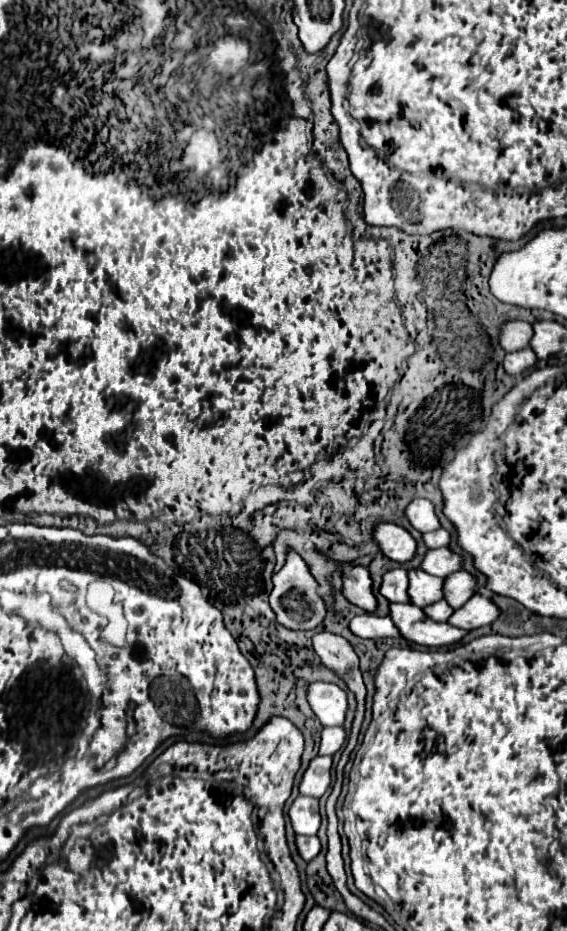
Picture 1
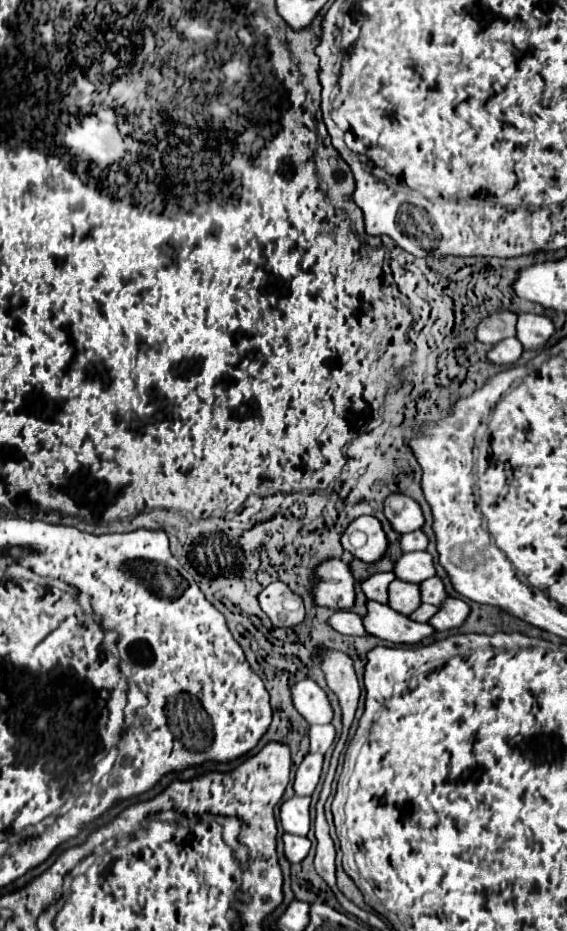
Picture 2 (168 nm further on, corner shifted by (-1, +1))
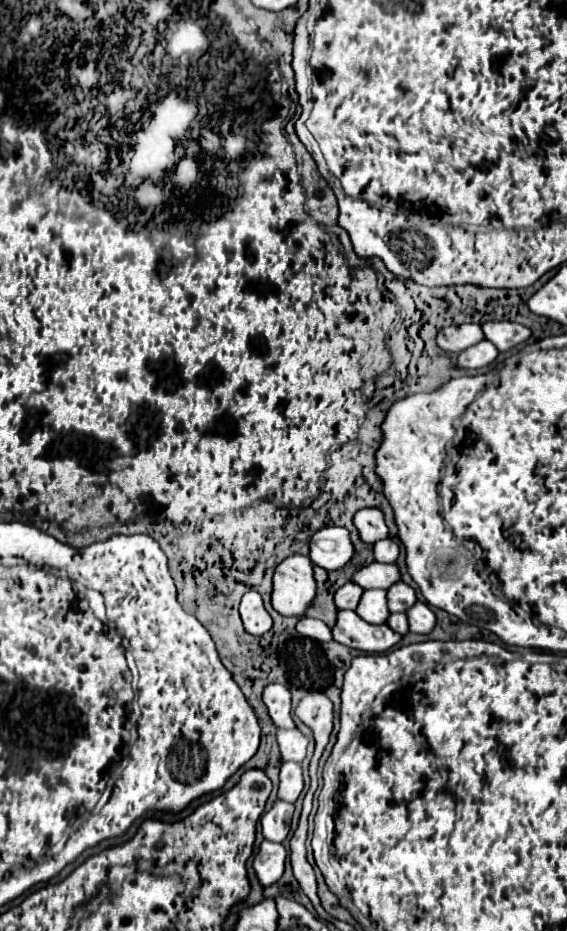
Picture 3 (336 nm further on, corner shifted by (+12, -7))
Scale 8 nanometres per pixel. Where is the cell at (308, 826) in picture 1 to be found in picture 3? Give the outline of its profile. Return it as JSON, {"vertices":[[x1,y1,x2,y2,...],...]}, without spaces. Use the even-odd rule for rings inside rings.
{"vertices":[[276,801,274,807,262,815,262,835,268,841,282,843,286,835,290,833,290,821,292,821,294,805,286,801]]}

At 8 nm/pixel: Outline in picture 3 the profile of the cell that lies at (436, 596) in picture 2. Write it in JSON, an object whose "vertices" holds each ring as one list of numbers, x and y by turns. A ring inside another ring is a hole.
{"vertices":[[398,581,394,583,394,587,386,589,386,603,390,607,390,613,402,613,408,607,412,607,416,601,416,593,410,585]]}

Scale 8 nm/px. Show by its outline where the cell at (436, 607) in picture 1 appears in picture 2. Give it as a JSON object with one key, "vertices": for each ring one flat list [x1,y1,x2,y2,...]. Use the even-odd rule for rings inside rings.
{"vertices":[[423,603,417,611,413,611,409,617,413,619,413,621,421,621,421,623,427,623,435,613,439,611,439,607,435,607,435,605,429,605,429,603]]}

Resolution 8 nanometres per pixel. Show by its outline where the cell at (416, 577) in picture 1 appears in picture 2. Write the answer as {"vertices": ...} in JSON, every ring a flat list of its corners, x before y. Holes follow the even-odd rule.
{"vertices":[[395,579,389,585,389,603,387,605,393,607,395,611,403,613,403,615,411,615,421,605,419,585]]}

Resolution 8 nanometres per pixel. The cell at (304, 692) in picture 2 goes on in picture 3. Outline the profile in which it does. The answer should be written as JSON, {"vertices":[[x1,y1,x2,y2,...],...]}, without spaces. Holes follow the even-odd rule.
{"vertices":[[266,685,262,691,262,701,268,707,268,715,280,729,294,729,290,691,284,685]]}

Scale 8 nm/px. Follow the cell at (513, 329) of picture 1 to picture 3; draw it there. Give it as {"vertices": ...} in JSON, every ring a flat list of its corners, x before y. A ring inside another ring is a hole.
{"vertices":[[464,323,464,325,450,325,440,329,436,335,436,345,444,351,458,353,482,339,484,337,478,323]]}

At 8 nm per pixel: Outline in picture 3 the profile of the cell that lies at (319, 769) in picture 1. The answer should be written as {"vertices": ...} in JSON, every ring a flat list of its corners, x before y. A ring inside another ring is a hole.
{"vertices":[[286,761,280,767,280,787,278,787,278,799,294,803,300,795,304,787,304,779,302,779,302,767,300,763,294,761]]}

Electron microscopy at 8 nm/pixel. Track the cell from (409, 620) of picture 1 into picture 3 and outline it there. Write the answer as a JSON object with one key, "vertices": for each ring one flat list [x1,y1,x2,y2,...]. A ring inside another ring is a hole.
{"vertices":[[338,611,332,627,334,641,366,653,382,653,394,647,402,637,386,625,370,625,354,611]]}

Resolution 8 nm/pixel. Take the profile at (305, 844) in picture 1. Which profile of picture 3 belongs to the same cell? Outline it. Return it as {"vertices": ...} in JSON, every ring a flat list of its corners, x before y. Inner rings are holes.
{"vertices":[[262,841,258,853,254,855,254,861,252,861,252,869,262,887,268,887,282,877,284,861,286,861,286,849,280,843]]}

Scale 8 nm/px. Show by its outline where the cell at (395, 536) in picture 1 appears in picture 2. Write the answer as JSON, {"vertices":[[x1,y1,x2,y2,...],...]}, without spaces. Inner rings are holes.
{"vertices":[[363,515,363,517,355,519,343,533,341,543,343,543,345,551,349,551,353,557,357,557,365,563,379,561,389,549,389,539,387,539,379,519,375,519,371,515]]}

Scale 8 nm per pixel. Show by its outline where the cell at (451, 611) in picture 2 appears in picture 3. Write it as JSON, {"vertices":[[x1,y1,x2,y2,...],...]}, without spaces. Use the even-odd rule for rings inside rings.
{"vertices":[[422,601,414,603,414,607,408,607,406,617,408,617,408,627,412,633,428,633,436,625,436,615]]}

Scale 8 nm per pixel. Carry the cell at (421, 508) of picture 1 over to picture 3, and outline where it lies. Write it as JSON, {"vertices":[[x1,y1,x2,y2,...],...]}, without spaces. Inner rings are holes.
{"vertices":[[360,509,354,517,352,517,354,527,358,529,358,535,364,543,376,543,380,539,388,537,388,527,384,523,384,515,380,509]]}

